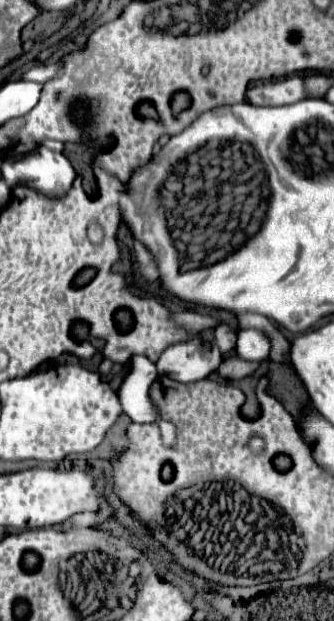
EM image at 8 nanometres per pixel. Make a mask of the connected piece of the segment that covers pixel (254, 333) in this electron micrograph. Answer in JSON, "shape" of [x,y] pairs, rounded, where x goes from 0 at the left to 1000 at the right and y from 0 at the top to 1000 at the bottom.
{"shape":[[[746,528],[746,531],[716,535],[710,557],[704,557],[704,570],[716,576],[746,580],[746,583],[781,583],[805,576],[805,564],[811,564],[811,554],[775,531]]]}

